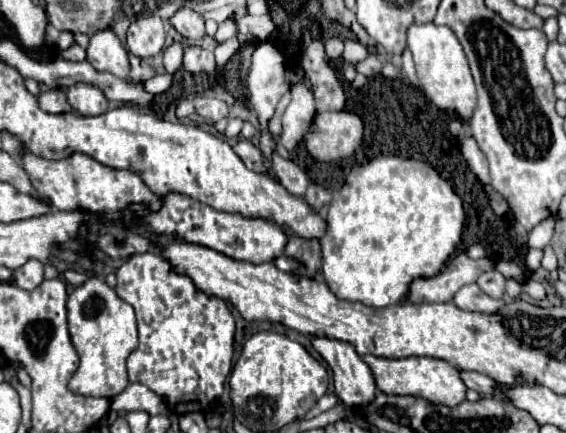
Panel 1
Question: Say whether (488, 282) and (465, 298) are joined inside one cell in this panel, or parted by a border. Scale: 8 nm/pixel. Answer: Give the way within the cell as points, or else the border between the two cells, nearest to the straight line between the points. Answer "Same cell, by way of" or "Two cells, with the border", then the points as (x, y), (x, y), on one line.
Two cells, with the border (476, 283), (478, 284), (478, 287), (480, 287), (480, 289), (486, 295), (492, 297), (492, 299), (506, 299)

